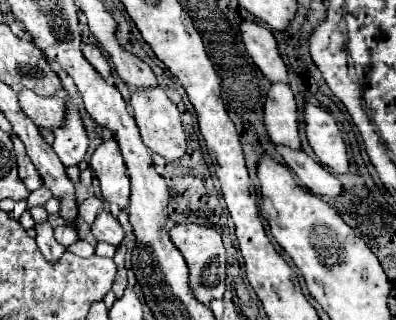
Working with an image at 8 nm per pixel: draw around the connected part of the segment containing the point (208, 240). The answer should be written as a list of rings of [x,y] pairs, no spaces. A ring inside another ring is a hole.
[[[177,224],[169,230],[169,236],[189,266],[189,282],[191,282],[191,288],[193,288],[193,294],[197,296],[197,300],[203,304],[209,304],[215,298],[223,298],[225,248],[223,248],[223,240],[221,240],[219,232],[209,226],[199,226],[199,224]]]

